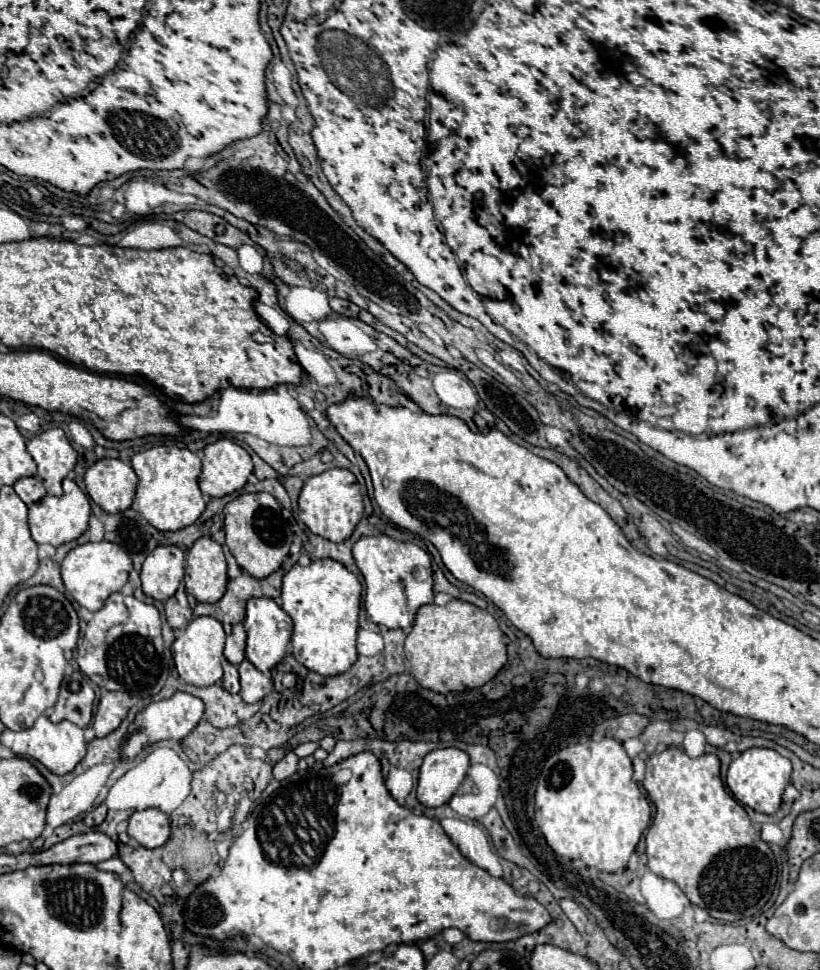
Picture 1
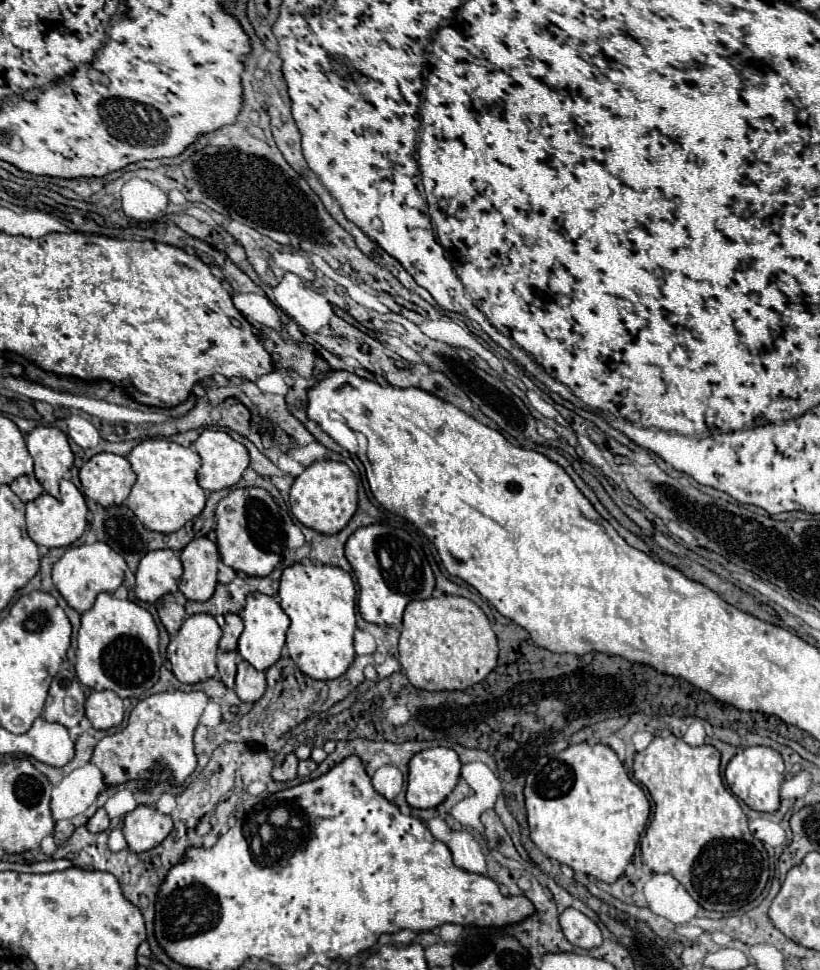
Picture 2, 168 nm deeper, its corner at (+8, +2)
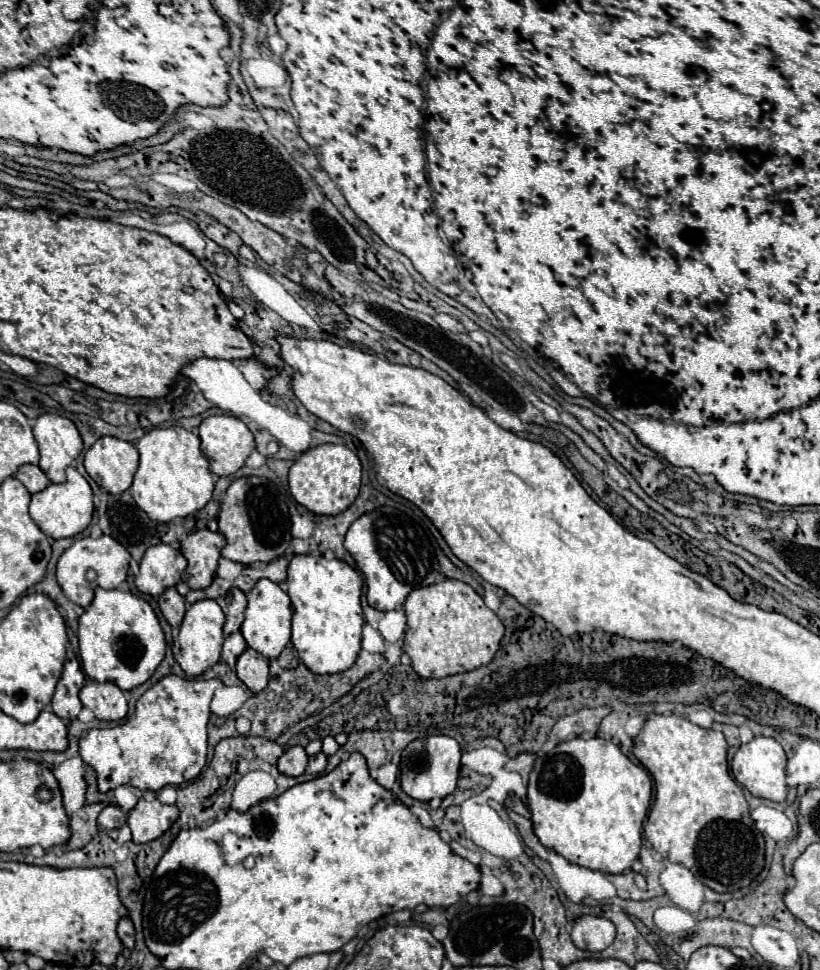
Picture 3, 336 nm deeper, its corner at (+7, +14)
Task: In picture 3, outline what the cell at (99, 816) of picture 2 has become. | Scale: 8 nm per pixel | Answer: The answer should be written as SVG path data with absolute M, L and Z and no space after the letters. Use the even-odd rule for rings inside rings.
M106 805L102 809L102 813L98 815L98 823L106 829L122 829L126 825L126 821L128 821L128 817L120 809L116 809L116 805Z

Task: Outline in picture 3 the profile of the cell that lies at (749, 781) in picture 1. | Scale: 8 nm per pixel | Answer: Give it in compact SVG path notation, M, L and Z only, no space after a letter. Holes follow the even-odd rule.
M754 737L750 743L740 745L738 753L732 759L732 773L734 779L746 787L754 797L770 799L776 803L786 801L788 787L786 787L786 753L778 741L772 737Z

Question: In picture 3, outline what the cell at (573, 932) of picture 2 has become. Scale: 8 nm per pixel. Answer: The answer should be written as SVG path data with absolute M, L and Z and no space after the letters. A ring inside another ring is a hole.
M580 917L572 925L572 941L578 949L598 953L604 951L608 945L612 945L616 937L616 927L612 921L604 917Z

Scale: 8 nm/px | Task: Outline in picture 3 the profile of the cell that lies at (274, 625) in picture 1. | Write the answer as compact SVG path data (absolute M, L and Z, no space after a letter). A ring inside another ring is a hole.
M260 579L254 585L254 589L248 593L248 609L246 609L246 617L242 621L242 627L240 627L248 647L256 649L266 659L278 657L282 653L282 649L288 645L288 641L290 641L292 613L294 613L292 611L292 601L290 601L288 593L282 591L278 587L278 583L272 583L268 579Z

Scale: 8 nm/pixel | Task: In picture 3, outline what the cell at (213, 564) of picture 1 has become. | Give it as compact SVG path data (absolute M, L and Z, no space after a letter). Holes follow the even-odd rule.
M210 529L194 531L180 543L180 551L188 559L186 583L190 589L206 589L212 583L224 545L226 537Z

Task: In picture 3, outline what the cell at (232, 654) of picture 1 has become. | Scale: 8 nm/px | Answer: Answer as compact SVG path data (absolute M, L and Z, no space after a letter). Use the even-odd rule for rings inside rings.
M230 589L228 595L224 597L226 601L226 623L224 623L224 633L230 635L240 629L246 613L246 595L240 589Z

